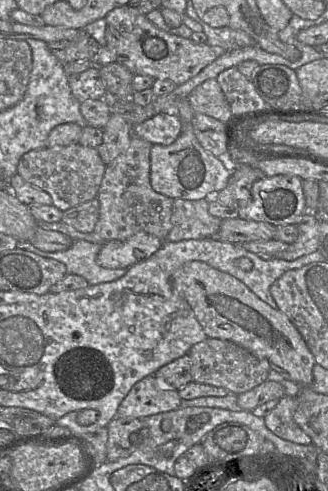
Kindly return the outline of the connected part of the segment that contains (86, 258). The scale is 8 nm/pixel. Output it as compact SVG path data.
M77 239L65 251L47 252L35 247L30 242L18 242L18 248L62 262L66 266L68 274L83 277L89 285L115 281L121 278L127 270L107 269L98 265L96 259L101 246L102 244Z

